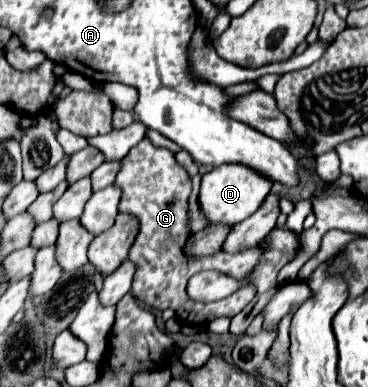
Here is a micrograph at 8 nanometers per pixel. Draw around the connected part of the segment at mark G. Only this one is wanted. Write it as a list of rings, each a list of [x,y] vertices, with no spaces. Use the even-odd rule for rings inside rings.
[[[144,138],[122,158],[122,170],[118,172],[114,184],[122,188],[120,212],[134,214],[140,220],[140,232],[128,256],[136,264],[132,292],[138,300],[156,310],[174,310],[176,320],[182,326],[208,326],[214,318],[220,316],[234,318],[252,302],[252,298],[256,296],[256,288],[252,284],[244,284],[228,298],[208,304],[196,302],[186,294],[188,280],[202,270],[218,270],[236,280],[248,278],[260,256],[266,252],[266,244],[260,242],[236,254],[216,252],[212,256],[186,256],[184,246],[192,238],[188,226],[188,198],[192,192],[192,180],[188,172],[176,162],[170,150],[158,148],[148,138]]]

